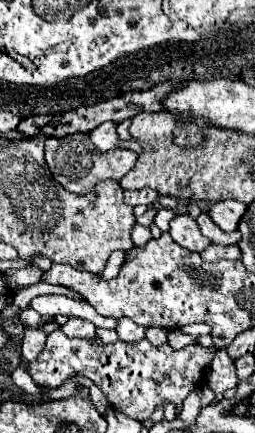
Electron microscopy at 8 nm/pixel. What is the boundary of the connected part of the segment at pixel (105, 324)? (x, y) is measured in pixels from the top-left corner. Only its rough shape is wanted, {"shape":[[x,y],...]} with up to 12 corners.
{"shape":[[59,294],[37,296],[31,308],[43,318],[79,316],[97,328],[115,328],[119,320],[105,318],[85,300]]}

